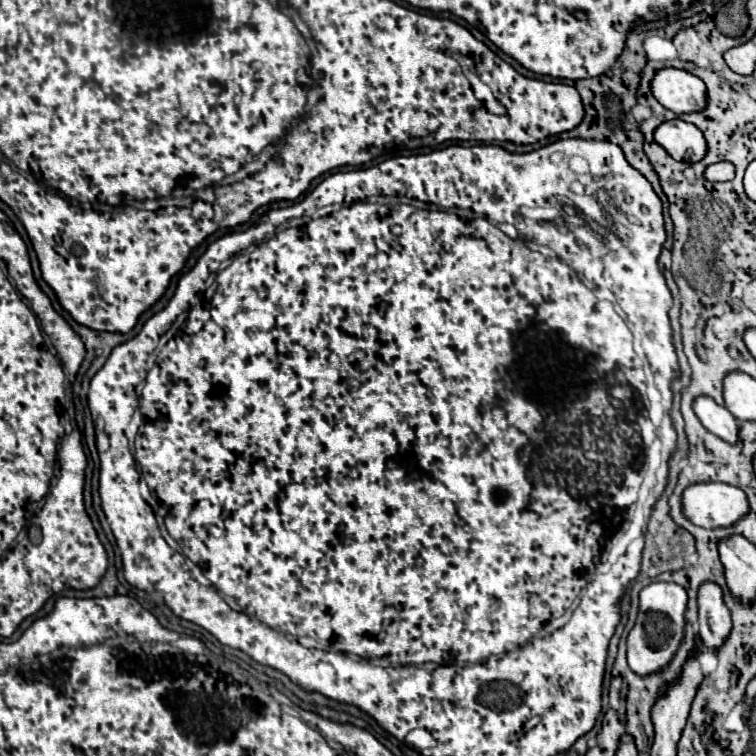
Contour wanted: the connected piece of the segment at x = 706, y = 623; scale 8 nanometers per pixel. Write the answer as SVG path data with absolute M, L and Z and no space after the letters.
M702 582L698 588L698 620L698 634L704 646L714 652L732 628L730 610L724 602L722 588L716 582Z

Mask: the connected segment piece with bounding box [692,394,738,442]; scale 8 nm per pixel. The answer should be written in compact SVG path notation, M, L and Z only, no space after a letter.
M696 396L692 402L692 410L712 434L722 438L724 442L736 442L738 438L738 420L726 410L726 406L716 404L710 396Z

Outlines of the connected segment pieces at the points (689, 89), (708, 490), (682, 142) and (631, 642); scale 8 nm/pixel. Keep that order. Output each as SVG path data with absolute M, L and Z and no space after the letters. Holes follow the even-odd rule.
M660 68L656 70L650 90L654 98L674 114L684 114L684 112L696 112L704 108L704 82L678 68Z
M696 482L682 492L682 514L702 528L730 526L746 512L744 492L724 482Z
M680 118L666 120L654 130L654 140L676 160L696 162L706 152L706 140L702 132Z
M652 582L640 590L640 610L634 628L628 634L628 666L644 676L664 668L674 656L682 636L684 636L684 610L686 610L686 590L674 582ZM654 624L654 636L650 632Z

